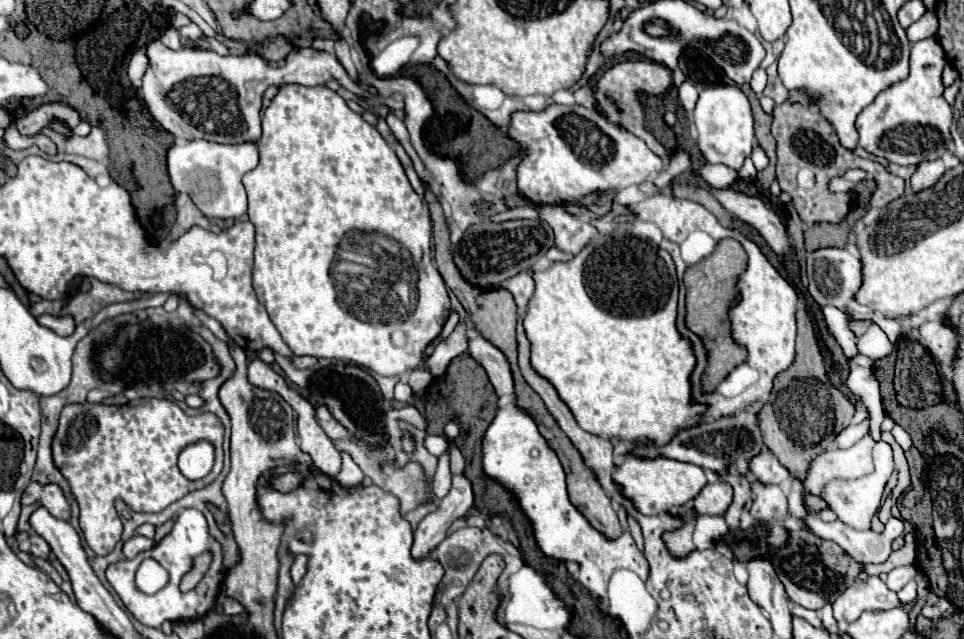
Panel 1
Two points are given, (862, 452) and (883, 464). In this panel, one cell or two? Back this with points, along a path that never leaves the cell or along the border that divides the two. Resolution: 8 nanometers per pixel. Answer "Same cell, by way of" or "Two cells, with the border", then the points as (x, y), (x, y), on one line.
Two cells, with the border (821, 497), (824, 495), (825, 487), (831, 481), (837, 479), (855, 480), (872, 474), (872, 472), (874, 472), (873, 449)

